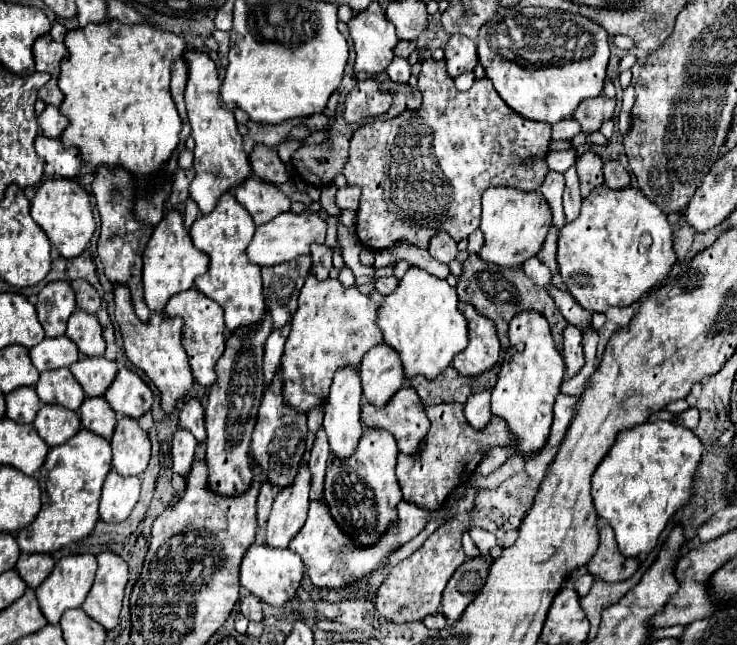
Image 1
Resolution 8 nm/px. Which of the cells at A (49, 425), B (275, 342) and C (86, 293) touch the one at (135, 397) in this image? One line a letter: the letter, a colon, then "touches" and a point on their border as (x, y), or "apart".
A: apart
B: apart
C: apart

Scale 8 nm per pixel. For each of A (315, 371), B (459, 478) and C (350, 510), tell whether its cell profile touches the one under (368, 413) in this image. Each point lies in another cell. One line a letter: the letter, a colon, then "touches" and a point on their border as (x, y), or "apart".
A: apart
B: touches (424, 436)
C: touches (388, 431)

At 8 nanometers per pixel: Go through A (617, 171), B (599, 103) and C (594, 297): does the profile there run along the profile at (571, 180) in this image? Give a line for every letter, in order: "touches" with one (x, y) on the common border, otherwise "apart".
A: apart
B: apart
C: touches (578, 212)

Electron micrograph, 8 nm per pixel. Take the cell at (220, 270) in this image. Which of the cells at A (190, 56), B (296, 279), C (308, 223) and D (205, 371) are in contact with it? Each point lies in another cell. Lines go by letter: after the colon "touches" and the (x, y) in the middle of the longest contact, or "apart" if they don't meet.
A: touches (216, 202)
B: touches (262, 289)
C: touches (246, 248)
D: touches (214, 301)

